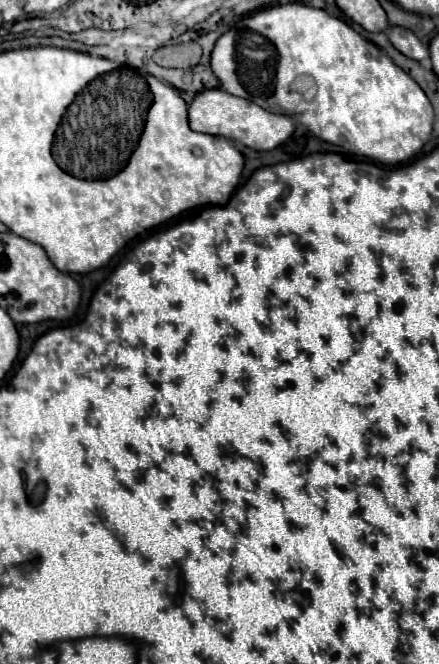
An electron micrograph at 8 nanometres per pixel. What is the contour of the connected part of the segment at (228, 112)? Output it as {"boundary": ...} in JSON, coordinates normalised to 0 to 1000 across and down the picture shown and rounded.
{"boundary":[[[503,133],[453,139],[431,160],[431,190],[444,199],[499,202],[499,205],[513,205],[517,211],[549,214],[554,220],[576,226],[622,226],[667,202],[672,187],[658,175],[608,169],[595,160],[576,157],[572,151],[554,151],[554,154],[544,151],[549,151],[544,145],[531,145]]]}

